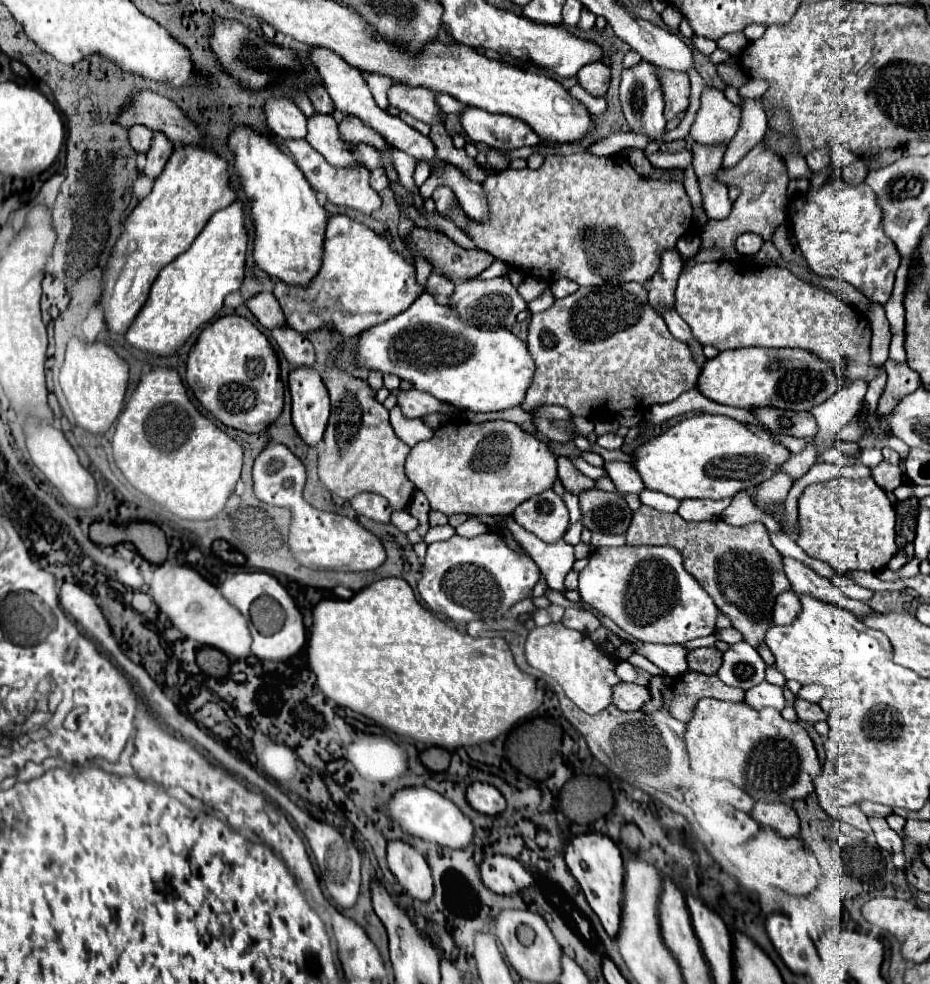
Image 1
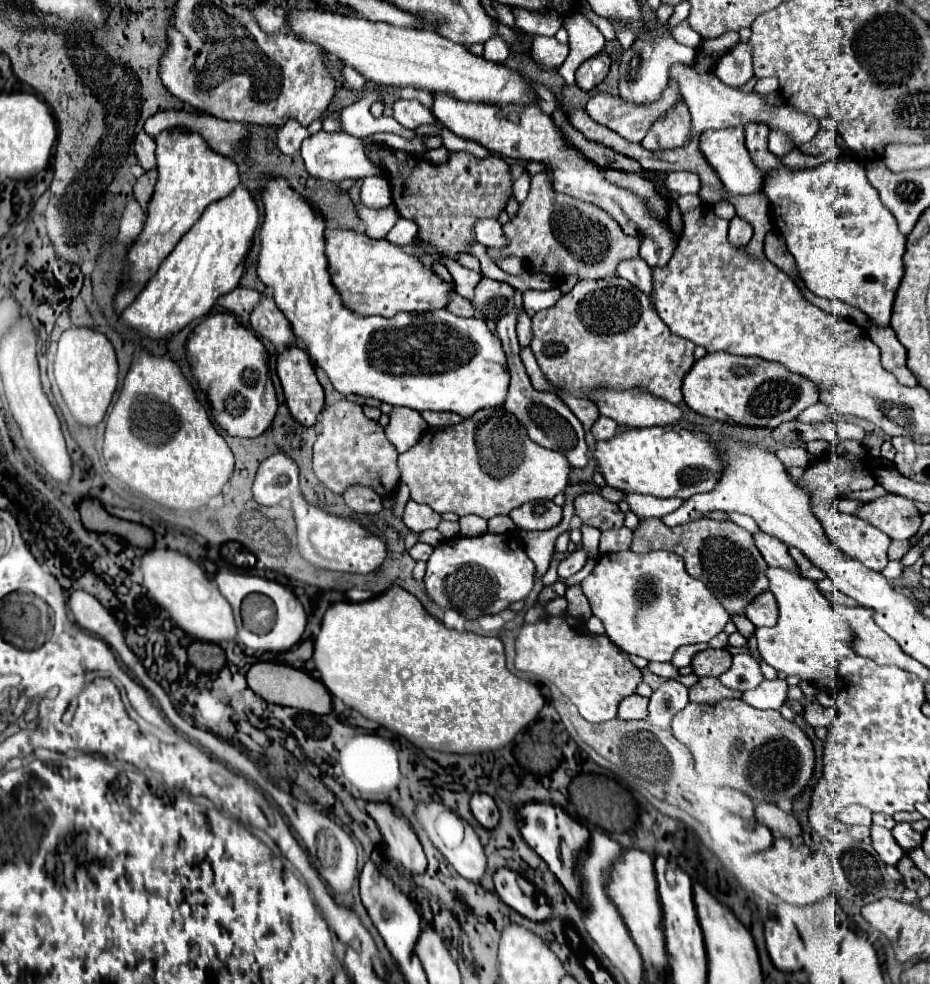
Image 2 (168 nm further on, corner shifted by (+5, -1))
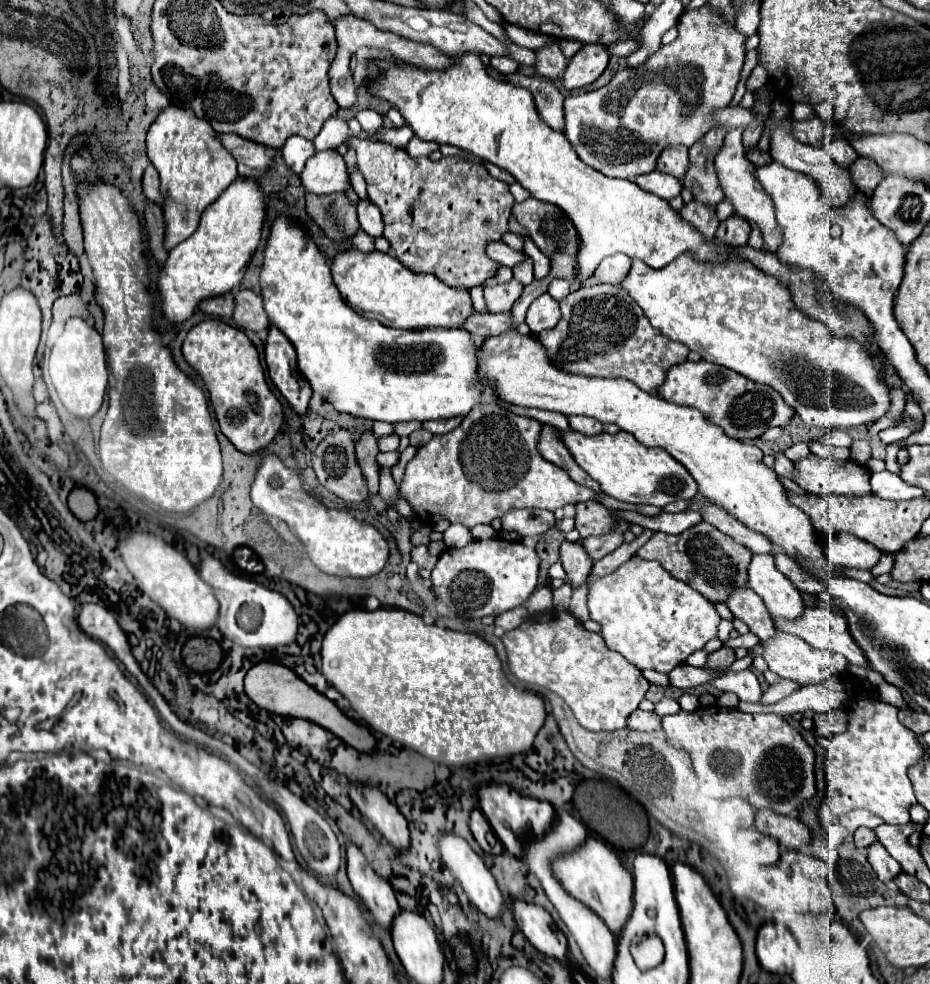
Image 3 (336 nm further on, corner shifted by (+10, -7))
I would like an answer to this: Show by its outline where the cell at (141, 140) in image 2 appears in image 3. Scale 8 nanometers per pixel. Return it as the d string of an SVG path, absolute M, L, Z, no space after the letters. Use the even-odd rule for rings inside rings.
M150 164L144 172L144 178L142 178L142 184L144 184L144 194L148 196L148 200L152 200L154 204L162 206L164 204L164 198L160 194L160 180L158 180L158 172L156 168Z

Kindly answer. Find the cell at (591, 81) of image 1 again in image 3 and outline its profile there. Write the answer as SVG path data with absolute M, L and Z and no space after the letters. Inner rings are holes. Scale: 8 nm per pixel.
M584 44L570 60L564 70L564 86L566 90L582 88L592 84L608 66L608 50L604 44Z

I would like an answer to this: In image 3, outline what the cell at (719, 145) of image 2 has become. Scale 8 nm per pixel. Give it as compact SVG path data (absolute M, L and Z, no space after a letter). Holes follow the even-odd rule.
M734 128L726 134L724 138L724 146L716 156L716 172L720 176L720 186L724 190L724 196L730 198L730 202L734 204L734 210L738 212L738 216L742 216L744 220L748 220L752 226L756 226L762 232L762 240L764 240L764 250L768 252L776 252L778 246L782 244L782 232L776 224L774 218L774 204L772 198L764 192L764 188L760 188L760 182L752 176L752 164L746 160L744 156L744 146L742 146L742 128Z

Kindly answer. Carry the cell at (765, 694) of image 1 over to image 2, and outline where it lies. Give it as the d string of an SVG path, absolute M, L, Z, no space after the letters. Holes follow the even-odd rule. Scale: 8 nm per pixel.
M783 678L763 680L757 688L743 692L743 700L759 710L779 710L787 700L787 682Z

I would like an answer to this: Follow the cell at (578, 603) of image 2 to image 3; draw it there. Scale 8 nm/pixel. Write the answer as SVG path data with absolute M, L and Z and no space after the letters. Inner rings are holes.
M564 540L560 546L560 562L562 562L566 574L570 576L572 586L580 586L592 570L592 558L586 554L586 550L580 542ZM570 572L574 572L574 574L570 574ZM572 578L578 578L578 580L572 580Z

